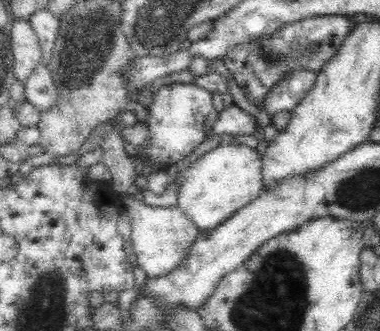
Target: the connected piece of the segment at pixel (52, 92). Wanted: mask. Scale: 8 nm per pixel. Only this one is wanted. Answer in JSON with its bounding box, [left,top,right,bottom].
[24,64,61,112]

